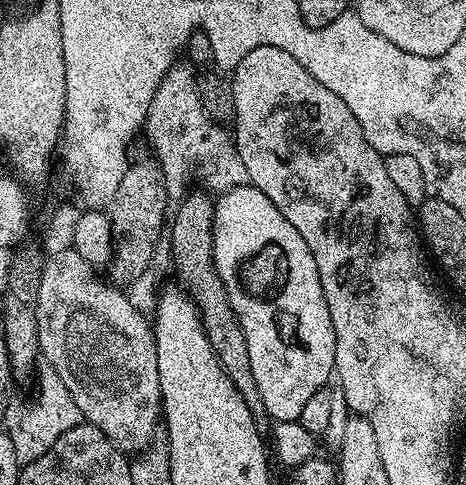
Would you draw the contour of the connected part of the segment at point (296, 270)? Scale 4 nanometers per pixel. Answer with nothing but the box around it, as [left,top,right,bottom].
[214,186,336,422]

